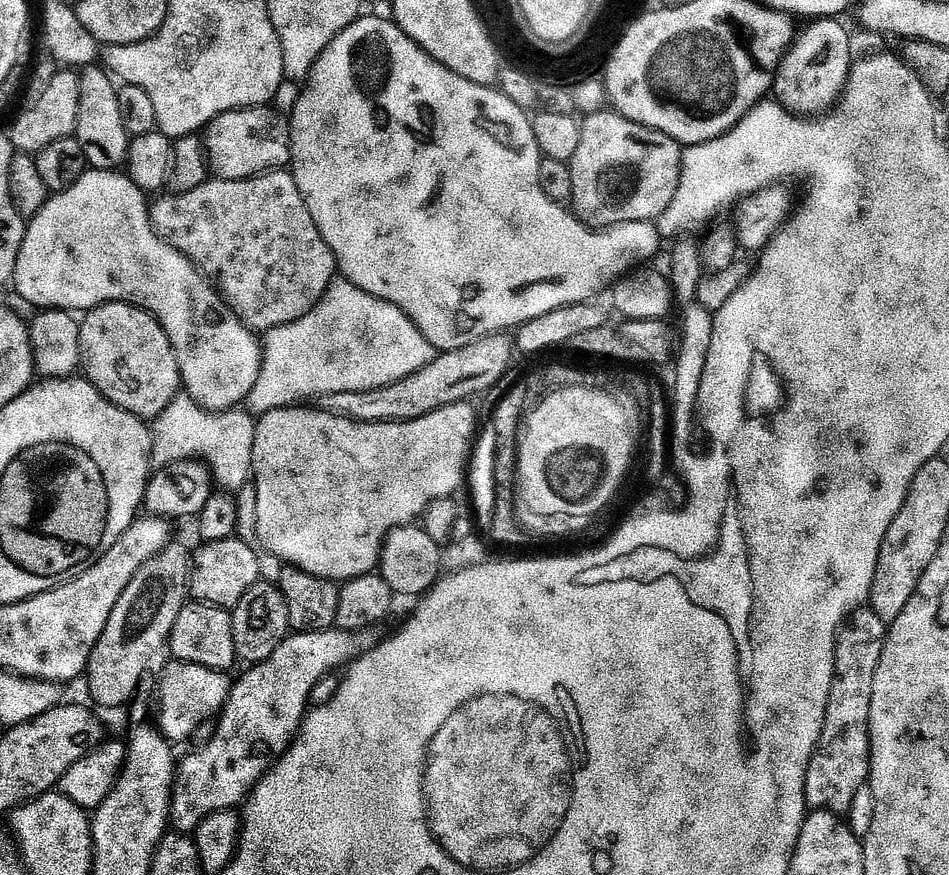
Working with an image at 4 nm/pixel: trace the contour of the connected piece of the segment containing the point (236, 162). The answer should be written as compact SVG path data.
M261 106L259 108L242 108L238 112L227 112L222 114L219 118L212 121L206 129L205 144L208 147L208 163L211 171L215 173L219 179L222 180L245 180L246 178L254 178L262 175L263 172L270 172L273 170L284 170L292 163L292 126L287 115L284 116L280 112L275 112L275 107Z

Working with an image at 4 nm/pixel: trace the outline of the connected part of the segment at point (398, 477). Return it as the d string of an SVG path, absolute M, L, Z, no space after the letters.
M468 402L442 406L422 418L414 418L405 424L363 424L332 416L328 412L302 408L306 406L275 408L265 416L259 417L256 420L256 433L254 434L252 475L254 486L256 484L256 532L260 535L265 550L273 552L278 559L284 560L280 562L285 565L301 568L318 578L343 582L369 575L379 565L380 549L384 546L384 539L393 529L419 521L430 502L447 496L455 497L460 483L462 485L465 483L466 465L469 463L470 453L474 448L474 437L478 432L476 412L471 408L472 406Z

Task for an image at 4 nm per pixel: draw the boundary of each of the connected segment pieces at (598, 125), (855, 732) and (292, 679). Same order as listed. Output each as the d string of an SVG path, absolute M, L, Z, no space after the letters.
M611 110L585 115L580 129L582 138L570 161L570 179L574 182L570 204L580 219L592 226L659 221L678 190L681 145Z
M860 610L847 621L836 642L836 677L830 690L830 702L826 706L826 722L810 766L806 770L804 797L812 810L829 810L837 814L847 813L847 808L856 800L856 791L868 784L868 772L872 769L872 747L870 746L870 698L874 690L874 670L878 670L884 640L888 637L888 625L871 610Z
M339 630L297 632L289 634L266 662L251 665L245 671L248 673L231 685L210 742L179 761L172 786L171 827L181 834L192 834L211 812L227 812L243 805L250 789L272 767L274 758L287 752L299 732L313 686L328 673L351 664L373 643L372 635L368 630L355 634Z

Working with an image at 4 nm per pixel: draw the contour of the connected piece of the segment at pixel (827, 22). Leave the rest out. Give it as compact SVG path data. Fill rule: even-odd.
M820 18L809 23L812 25L801 36L799 33L784 53L780 67L774 73L774 96L788 111L797 114L819 113L843 92L848 73L852 70L854 55L852 40L840 23L836 18Z

